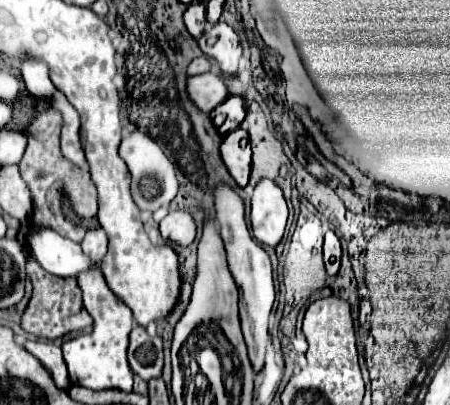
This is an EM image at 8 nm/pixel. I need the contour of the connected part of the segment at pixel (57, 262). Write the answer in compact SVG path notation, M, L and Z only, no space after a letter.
M21 225L17 239L21 243L31 243L35 257L45 271L49 271L57 277L75 277L87 267L85 261L89 261L89 259L71 255L69 239L59 237L59 233L55 233L55 231L43 231L39 235L33 233L33 237L31 237L29 231L31 229L27 225Z

